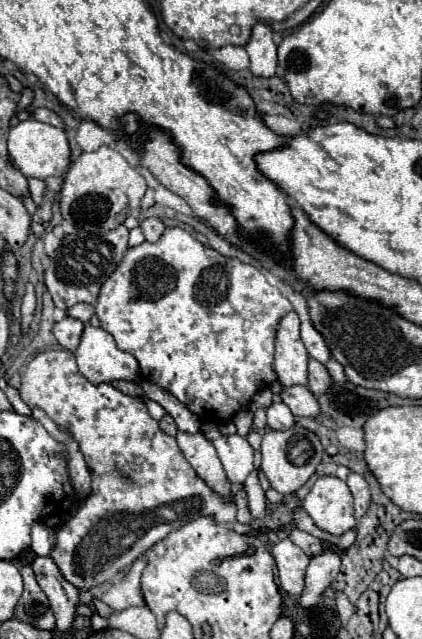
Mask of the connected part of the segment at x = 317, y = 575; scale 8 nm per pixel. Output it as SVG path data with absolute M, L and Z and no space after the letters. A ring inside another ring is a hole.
M323 550L319 556L311 558L307 576L305 576L305 592L299 598L299 604L309 608L315 606L325 588L331 586L341 568L341 556L335 550Z

